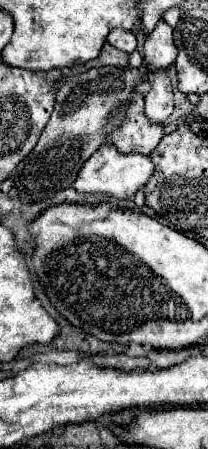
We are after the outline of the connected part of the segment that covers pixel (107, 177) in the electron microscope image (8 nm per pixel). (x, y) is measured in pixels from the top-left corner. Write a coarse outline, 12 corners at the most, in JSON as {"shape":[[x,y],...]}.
{"shape":[[101,145],[73,187],[79,193],[133,197],[153,175],[141,153]]}

